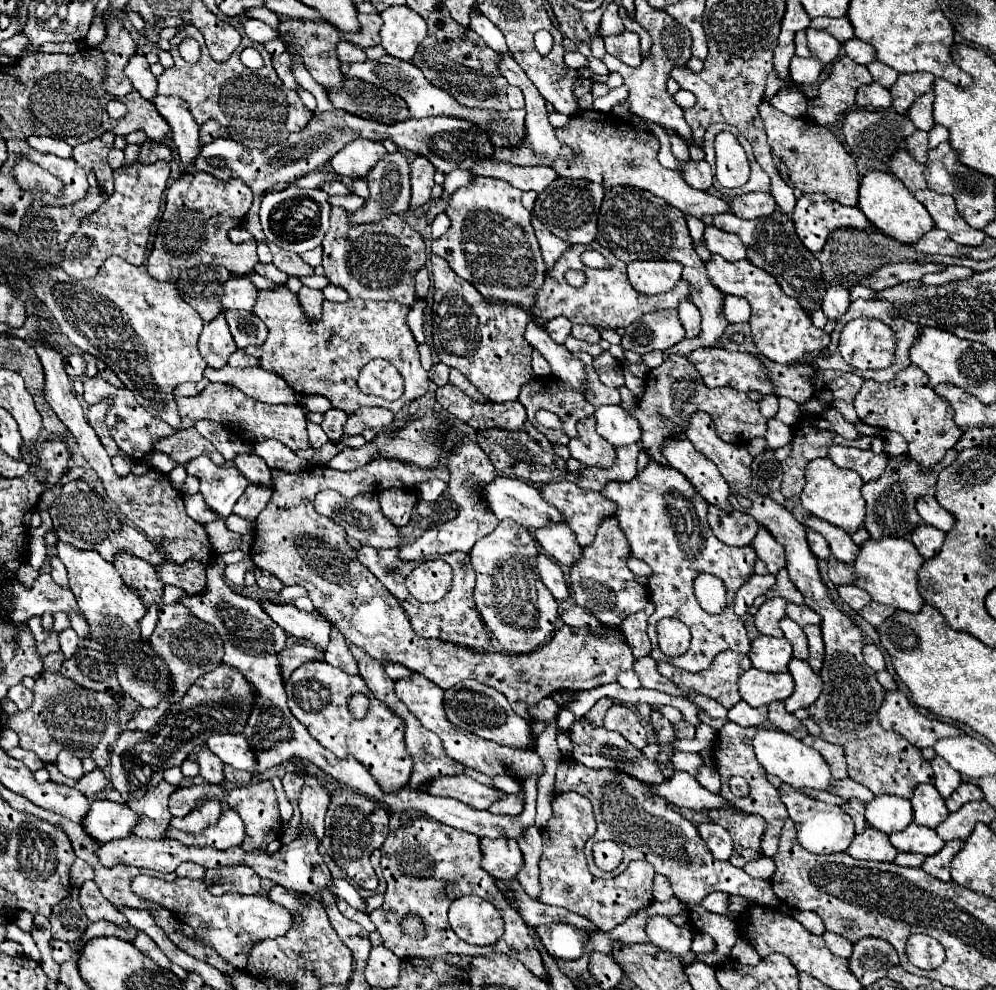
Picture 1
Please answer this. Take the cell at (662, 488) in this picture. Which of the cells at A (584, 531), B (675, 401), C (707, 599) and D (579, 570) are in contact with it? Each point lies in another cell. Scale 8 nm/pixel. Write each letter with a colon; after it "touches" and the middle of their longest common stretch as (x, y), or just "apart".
A: touches (611, 501)
B: touches (659, 463)
C: touches (697, 598)
D: touches (624, 534)

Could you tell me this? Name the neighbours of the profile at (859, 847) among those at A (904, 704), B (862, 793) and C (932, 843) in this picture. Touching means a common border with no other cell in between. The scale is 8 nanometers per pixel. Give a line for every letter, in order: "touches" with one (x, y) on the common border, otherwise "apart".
A: apart
B: apart
C: touches (893, 845)

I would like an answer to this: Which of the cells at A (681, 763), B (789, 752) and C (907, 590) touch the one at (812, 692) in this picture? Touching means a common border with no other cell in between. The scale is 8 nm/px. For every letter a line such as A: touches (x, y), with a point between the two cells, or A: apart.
A: apart
B: apart
C: apart

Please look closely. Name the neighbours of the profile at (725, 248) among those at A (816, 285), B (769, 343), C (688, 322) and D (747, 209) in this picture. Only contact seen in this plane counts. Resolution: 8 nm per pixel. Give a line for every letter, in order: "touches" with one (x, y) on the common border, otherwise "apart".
A: touches (736, 234)
B: touches (727, 260)
C: apart
D: apart

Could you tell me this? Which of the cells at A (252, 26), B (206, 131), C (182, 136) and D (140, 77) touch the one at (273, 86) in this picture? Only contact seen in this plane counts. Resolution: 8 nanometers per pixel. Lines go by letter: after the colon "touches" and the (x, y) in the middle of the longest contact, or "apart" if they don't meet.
A: touches (255, 41)
B: touches (219, 123)
C: touches (186, 104)
D: touches (155, 86)

